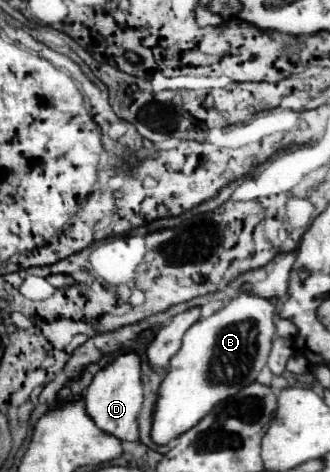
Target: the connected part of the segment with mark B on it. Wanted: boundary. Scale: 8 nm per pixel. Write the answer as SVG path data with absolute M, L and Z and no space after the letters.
M241 292L235 296L227 306L223 306L219 312L211 314L209 318L203 318L195 322L187 334L183 336L181 350L171 358L171 368L167 376L163 378L159 400L155 404L155 420L151 438L155 444L167 444L175 436L187 432L193 428L203 416L209 414L209 410L219 404L221 400L235 396L243 386L255 382L261 368L267 364L267 356L271 352L271 342L275 338L275 310L277 310L277 298L263 298L255 292Z

